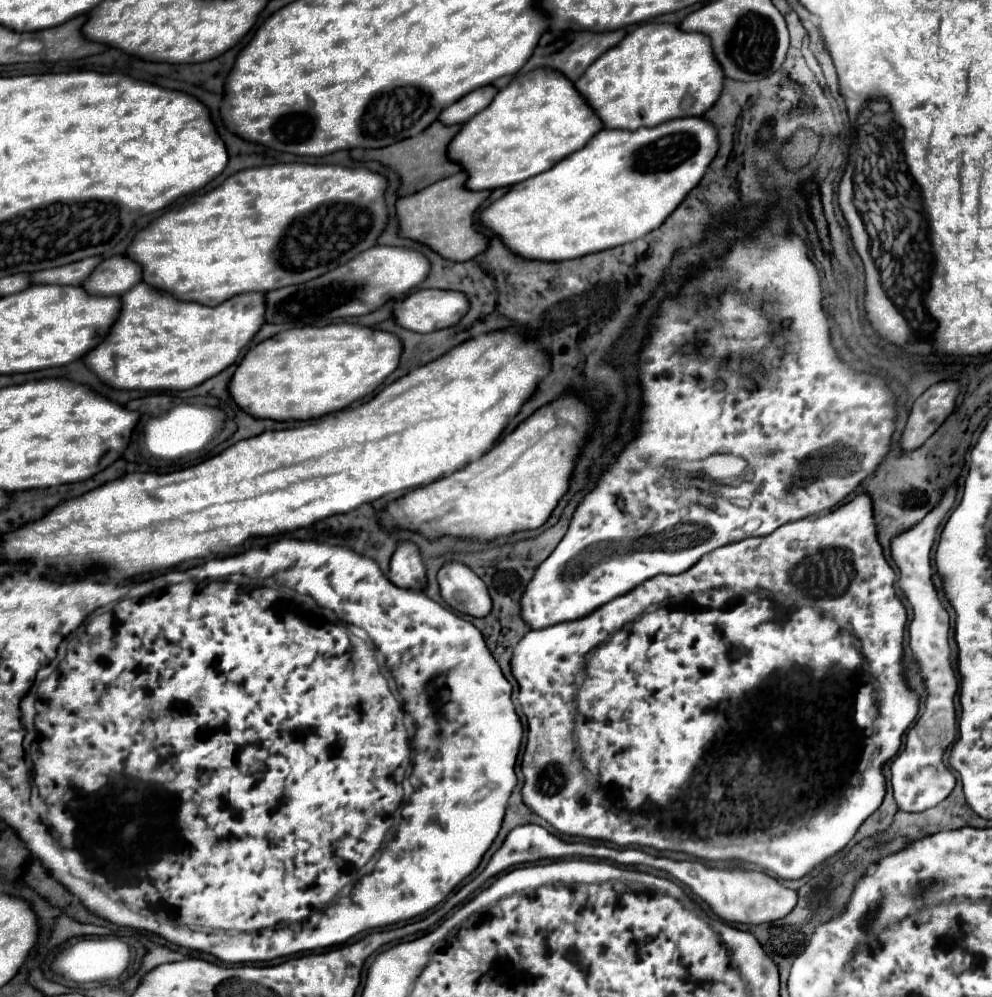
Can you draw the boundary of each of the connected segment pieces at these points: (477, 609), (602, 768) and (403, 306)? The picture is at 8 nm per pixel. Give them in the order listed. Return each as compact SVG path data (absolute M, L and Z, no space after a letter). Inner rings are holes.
M448 561L438 571L438 583L442 599L456 611L484 617L492 609L492 601L488 589L482 579L464 563Z
M858 495L858 497L856 497L856 499L854 499L854 501L850 501L850 503L848 503L848 505L842 505L842 507L838 507L838 509L836 509L836 511L830 511L830 513L826 513L826 515L820 515L820 516L818 516L818 517L817 517L817 518L814 518L814 519L800 519L800 521L794 521L794 523L786 523L786 525L782 525L782 527L780 527L780 529L776 529L776 531L774 531L774 533L772 533L772 535L766 535L766 537L748 537L748 539L744 539L744 541L740 541L740 543L734 543L734 545L726 545L726 547L722 547L722 549L716 549L716 551L712 551L712 553L710 553L710 555L706 555L706 557L702 557L702 559L700 559L700 561L698 561L698 563L696 563L696 565L694 565L694 567L692 567L692 569L688 569L688 571L684 571L684 573L680 573L680 575L656 575L656 577L654 577L654 579L648 579L648 581L646 581L646 583L644 583L644 585L640 585L640 587L636 587L636 589L634 589L634 591L630 591L630 593L626 593L626 595L620 595L620 597L616 597L616 599L612 599L612 601L610 601L610 603L606 603L606 605L602 605L602 607L598 607L598 609L596 609L596 611L592 611L592 613L590 613L590 615L586 615L586 617L582 617L582 619L578 619L578 621L570 621L570 623L560 623L560 625L552 625L552 627L548 627L548 629L532 629L532 631L530 631L530 633L526 633L526 635L524 635L524 637L522 637L522 641L520 641L520 643L518 643L518 645L516 645L516 649L514 649L514 653L512 653L512 673L514 673L514 677L516 677L516 681L518 681L518 685L520 685L520 695L518 695L518 699L520 699L520 705L522 705L522 713L524 713L524 715L526 715L526 719L528 719L528 745L526 745L526 753L524 753L524 761L522 761L522 773L524 773L524 777L526 777L526 781L524 781L524 787L522 787L522 799L524 799L524 803L526 803L526 805L528 805L528 807L530 807L530 809L532 809L532 811L534 811L534 813L538 813L538 815L540 815L540 817L544 817L544 819L546 819L546 821L548 821L548 823L552 823L552 825L554 825L554 827L556 827L556 829L558 829L558 831L560 831L560 833L566 833L566 835L578 835L578 837L588 837L588 839L606 839L606 841L612 841L612 843L616 843L616 845L618 845L618 846L620 846L620 847L627 847L627 846L631 846L631 845L637 845L637 846L642 846L642 847L644 847L644 846L646 846L646 847L654 847L654 849L656 849L656 850L658 850L658 851L674 851L674 852L680 852L680 851L684 851L684 853L690 853L690 855L694 855L694 857L698 857L698 859L708 859L708 861L720 861L720 860L721 860L721 861L729 861L729 860L731 860L731 859L739 859L739 860L740 860L740 861L748 861L748 857L744 857L744 847L748 847L748 843L756 843L756 841L766 841L766 839L770 839L770 837L774 837L774 835L778 835L778 833L782 833L782 831L788 831L788 829L790 829L790 827L794 827L794 825L798 825L798 827L796 827L796 843L788 843L788 847L784 847L784 855L780 855L780 859L776 859L776 867L772 867L772 873L774 873L774 875L776 875L776 877L780 877L780 879L800 879L800 877L804 877L804 875L806 875L806 873L810 873L810 871L812 871L812 869L814 869L814 867L816 867L816 865L820 865L820 863L824 863L824 861L826 861L826 859L830 859L830 857L832 857L832 855L836 855L836 853L838 853L838 851L840 851L840 849L844 849L844 847L846 847L846 843L848 843L848 841L850 841L850 839L852 839L852 837L854 837L854 833L856 833L856 829L858 829L858 827L860 827L860 823L862 823L862 821L864 821L864 819L866 819L866 818L868 818L868 817L869 817L869 816L870 816L870 815L871 815L871 814L872 814L872 813L873 813L873 812L874 812L874 811L876 811L876 809L878 809L878 807L879 807L879 806L880 806L880 805L881 805L881 803L882 803L882 801L883 801L883 799L884 799L884 795L885 795L885 793L886 793L886 786L885 786L885 784L886 784L886 783L885 783L885 777L884 777L884 775L883 775L883 773L882 773L882 766L883 766L883 764L884 764L884 763L885 763L885 762L886 762L886 761L888 761L888 760L889 760L889 759L891 759L891 758L893 758L893 757L894 757L894 756L895 756L895 755L896 755L896 754L897 754L897 753L898 753L898 750L899 750L899 748L900 748L900 746L901 746L901 743L902 743L902 735L904 735L904 731L906 731L906 729L908 729L908 725L910 725L910 723L912 723L912 721L914 721L914 717L916 717L916 715L918 715L918 697L916 697L916 695L914 695L914 693L912 693L912 691L910 691L910 689L908 689L908 685L906 685L906 681L904 681L904 677L902 677L902 641L904 641L904 625L906 625L906 609L904 609L904 605L902 605L902 603L900 603L900 599L898 599L898 597L896 597L896 591L894 591L894 581L896 581L896 575L894 575L894 571L892 571L892 567L890 567L890 565L888 565L888 563L886 563L886 559L884 559L884 555L882 555L882 547L880 547L880 543L878 543L878 541L876 541L876 525L874 525L874 515L872 515L872 501L870 501L870 499L868 499L868 495ZM756 587L762 587L762 589L766 589L766 591L770 591L770 593L774 593L774 595L780 595L780 597L782 597L782 599L780 599L780 601L782 601L782 605L786 605L786 607L790 607L790 609L796 609L796 607L800 607L800 609L796 609L796 611L792 611L792 613L790 613L790 609L784 609L784 613L782 613L782 615L776 615L776 611L778 611L778 607L774 607L774 605L772 605L772 607L760 607L760 605L746 605L746 603L744 603L744 601L742 601L742 597L740 597L740 595L738 595L738 593L736 593L736 591L730 591L730 589L756 589ZM810 607L816 607L816 609L822 609L822 611L824 611L824 613L828 613L828 615L832 615L832 617L834 617L834 619L836 619L836 620L837 620L837 623L836 623L836 621L834 621L834 619L832 619L832 617L828 617L828 615L824 615L824 613L822 613L822 611L810 611ZM774 617L778 617L778 619L780 619L780 625L765 625L765 619L774 619ZM791 666L800 666L800 667L808 667L808 669L812 669L812 675L814 675L814 679L822 679L822 677L824 677L824 675L830 675L830 673L832 673L832 671L849 671L849 672L858 672L858 671L860 671L860 670L861 670L861 673L858 673L858 674L859 674L859 675L860 675L860 676L861 676L861 678L862 678L862 676L863 676L863 674L864 674L864 677L865 677L865 680L866 680L866 681L867 681L867 680L868 680L868 691L852 691L852 689L830 689L830 701L832 701L832 705L834 705L834 711L836 711L836 717L826 717L826 711L828 711L828 709L830 709L830 703L828 703L828 699L826 699L826 695L822 695L822 691L824 691L824 689L816 689L816 687L814 687L814 685L812 685L812 675L810 675L810 673L808 673L808 671L804 671L804 669L790 669L790 668L791 668ZM580 669L584 669L584 673L586 673L586 677L584 677L584 683L582 683L582 687L580 687L580 689L578 689L578 685L576 685L576 675L578 675L578 673L580 673ZM788 669L790 669L790 671L778 671L778 677L774 677L774 681L768 681L768 683L766 683L766 685L762 685L762 683L764 683L764 681L766 681L766 679L768 679L768 677L770 677L770 675L772 675L772 671L776 671L776 670L788 670ZM572 687L576 687L576 693L574 693L574 701L576 701L576 710L575 710L575 713L576 713L576 714L575 714L575 713L573 713L573 712L572 712ZM740 691L742 691L742 695L744 695L744 693L748 693L748 691L752 691L752 693L748 693L748 699L740 699ZM854 721L856 721L856 723L868 723L868 738L866 738L866 750L864 750L864 751L863 751L863 754L862 754L862 756L861 756L861 759L860 759L860 757L854 757L854 750L856 750L856 753L858 753L858 751L860 751L860 749L861 749L861 748L860 748L860 747L862 747L862 746L863 746L863 744L861 744L861 743L860 743L860 741L859 741L859 739L860 739L860 731L864 731L864 729L862 729L862 727L858 727L858 725L856 725L856 723L854 723ZM718 728L720 728L720 735L716 735L716 743L712 743L712 751L708 751L708 755L704 755L704 749L706 749L706 745L708 745L708 743L710 743L710 739L712 739L712 733L716 733L716 729L718 729ZM573 731L576 731L576 737L578 737L578 743L576 743L576 751L578 751L578 755L580 755L580 761L582 761L582 765L584 765L584 767L580 767L580 761L578 761L578 759L576 759L576 751L572 751L572 747L570 747L570 745L572 745L572 737L574 737L574 735L572 735L572 734L573 734ZM712 777L714 777L714 789L706 789L706 785L708 785L708 781L710 781L710 779L712 779ZM618 801L620 801L620 803L622 803L622 807L626 807L626 809L630 809L630 811L634 811L634 809L638 809L638 807L642 807L642 805L644 805L644 803L654 803L654 805L668 805L668 807L652 807L652 811L650 811L650 809L648 809L648 807L646 807L646 809L644 809L644 811L634 811L634 812L630 812L630 811L628 811L628 810L625 810L625 809L621 809L621 810L620 810L620 809L619 809L619 807L618 807L618 808L616 808L616 807L615 807L615 805L614 805L614 803L618 803ZM768 819L772 819L772 820L773 820L773 822L772 822L772 825L771 825L771 827L770 827L770 823L768 823Z
M418 289L396 301L392 315L396 325L416 333L432 333L456 325L468 311L468 299L458 291Z

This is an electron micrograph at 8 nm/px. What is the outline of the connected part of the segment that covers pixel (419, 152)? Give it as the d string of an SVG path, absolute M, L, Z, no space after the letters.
M436 121L434 125L430 125L428 129L424 129L420 135L412 137L412 139L406 139L406 141L400 141L392 147L386 147L386 149L376 149L376 151L368 151L366 153L366 161L378 161L390 169L394 169L400 177L400 187L398 187L398 197L406 197L406 195L412 195L436 181L440 181L442 177L450 177L460 169L460 165L452 163L448 157L446 157L446 147L448 143L454 139L454 135L460 131L460 125L450 125L450 127L444 127L440 121Z

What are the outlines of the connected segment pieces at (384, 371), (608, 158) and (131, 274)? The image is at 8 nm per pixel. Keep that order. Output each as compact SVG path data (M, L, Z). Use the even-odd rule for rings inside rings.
M354 325L296 327L252 347L228 383L236 405L256 419L306 421L316 419L370 395L400 361L402 343L396 335Z
M702 117L674 119L658 127L640 127L634 133L622 129L604 129L580 151L556 163L556 167L550 171L512 185L504 197L480 213L480 223L494 231L502 243L522 259L564 261L602 249L612 249L640 239L652 229L660 227L662 221L700 183L716 151L716 129Z
M116 255L112 259L102 261L88 279L84 279L82 287L92 291L92 295L124 295L130 287L134 287L142 279L140 267L124 255Z

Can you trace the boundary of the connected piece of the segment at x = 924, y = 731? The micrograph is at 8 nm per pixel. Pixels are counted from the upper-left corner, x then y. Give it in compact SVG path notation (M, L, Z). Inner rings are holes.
M952 483L944 495L940 497L940 503L920 521L916 527L910 527L908 531L902 531L892 539L892 559L896 561L900 569L898 587L910 601L914 609L914 619L908 627L910 633L910 649L920 665L920 675L926 687L926 711L916 721L916 725L906 735L906 747L902 753L898 753L892 763L892 787L894 787L894 799L900 811L926 811L930 807L936 807L940 801L944 801L950 791L956 785L956 777L952 771L944 765L944 753L956 739L956 707L954 707L954 695L958 691L958 679L954 673L954 667L950 663L950 643L948 643L948 631L950 631L950 617L946 607L942 605L938 591L932 583L932 545L938 535L938 525L946 517L946 513L954 507L956 501L956 489L958 485Z

